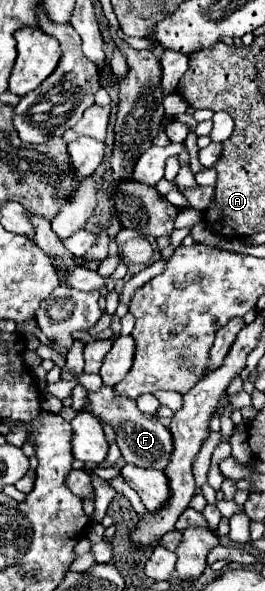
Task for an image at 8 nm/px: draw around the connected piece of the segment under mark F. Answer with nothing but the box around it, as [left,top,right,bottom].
[87,385,173,469]

